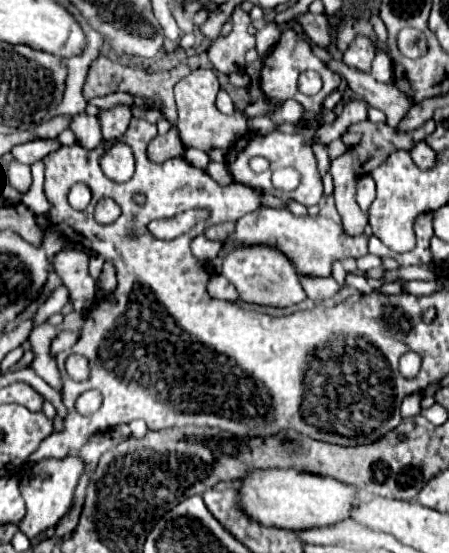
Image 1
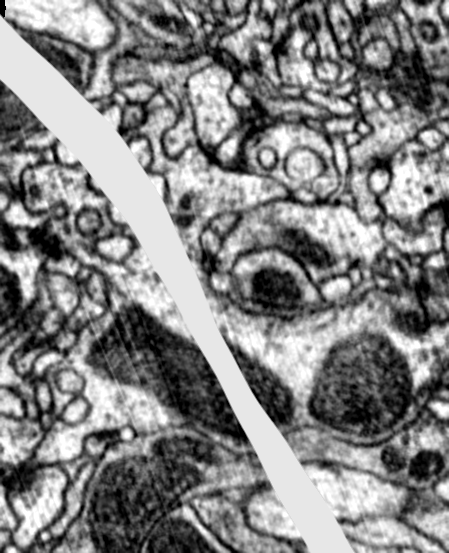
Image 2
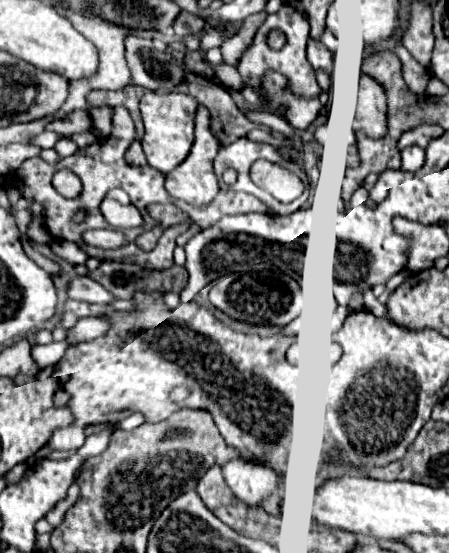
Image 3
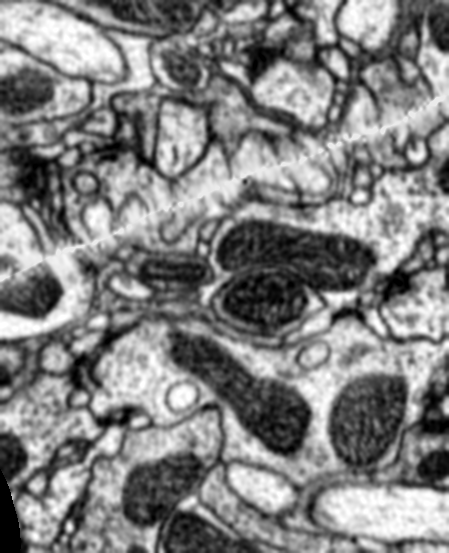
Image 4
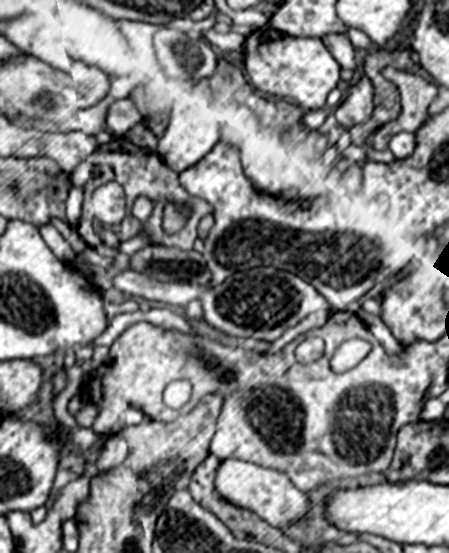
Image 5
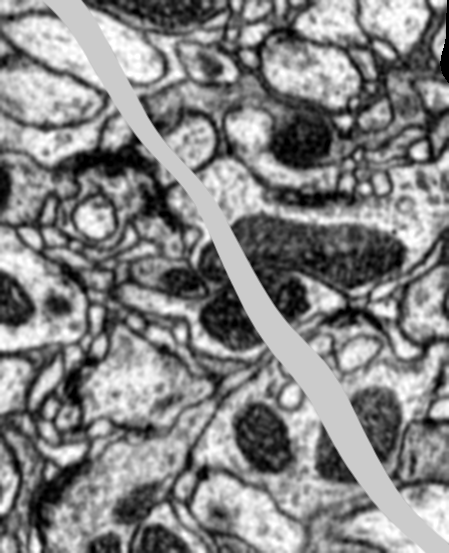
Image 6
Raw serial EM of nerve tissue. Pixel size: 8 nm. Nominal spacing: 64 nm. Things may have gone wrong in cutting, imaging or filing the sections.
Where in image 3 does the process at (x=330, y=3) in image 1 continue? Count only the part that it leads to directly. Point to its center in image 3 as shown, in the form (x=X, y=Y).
(x=331, y=42)

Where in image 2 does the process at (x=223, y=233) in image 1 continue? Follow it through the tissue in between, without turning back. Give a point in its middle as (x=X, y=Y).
(x=225, y=223)

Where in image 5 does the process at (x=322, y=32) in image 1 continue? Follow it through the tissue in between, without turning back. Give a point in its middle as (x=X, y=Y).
(x=338, y=45)

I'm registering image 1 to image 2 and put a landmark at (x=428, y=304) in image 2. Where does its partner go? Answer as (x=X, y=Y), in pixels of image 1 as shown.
(x=416, y=312)

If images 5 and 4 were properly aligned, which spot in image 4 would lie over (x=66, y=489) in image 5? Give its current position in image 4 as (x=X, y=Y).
(x=65, y=472)

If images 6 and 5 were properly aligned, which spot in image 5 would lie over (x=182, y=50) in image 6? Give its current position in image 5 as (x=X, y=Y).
(x=166, y=42)

